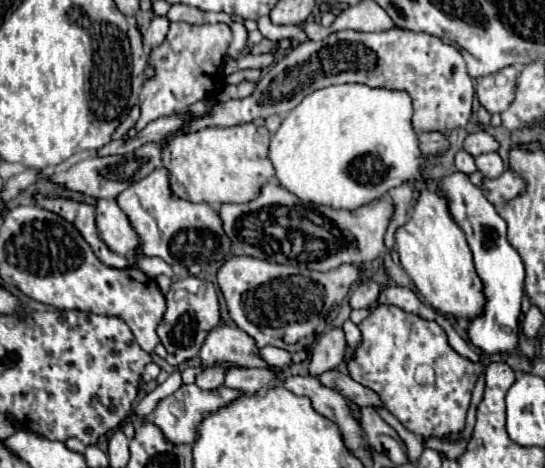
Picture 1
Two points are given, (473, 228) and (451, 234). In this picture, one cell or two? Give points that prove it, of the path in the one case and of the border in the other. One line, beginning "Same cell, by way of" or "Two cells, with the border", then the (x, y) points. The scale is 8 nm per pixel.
Two cells, with the border (436, 188), (442, 192), (443, 198), (446, 198), (451, 218), (464, 231), (468, 245), (473, 253), (476, 271), (482, 283)

